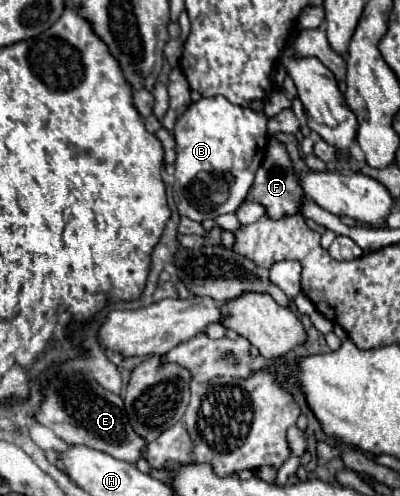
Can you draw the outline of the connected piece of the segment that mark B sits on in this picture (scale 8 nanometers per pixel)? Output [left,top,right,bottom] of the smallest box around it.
[174,96,268,222]

